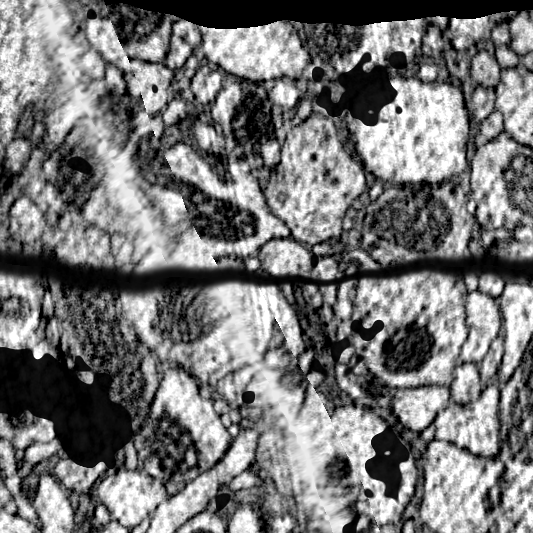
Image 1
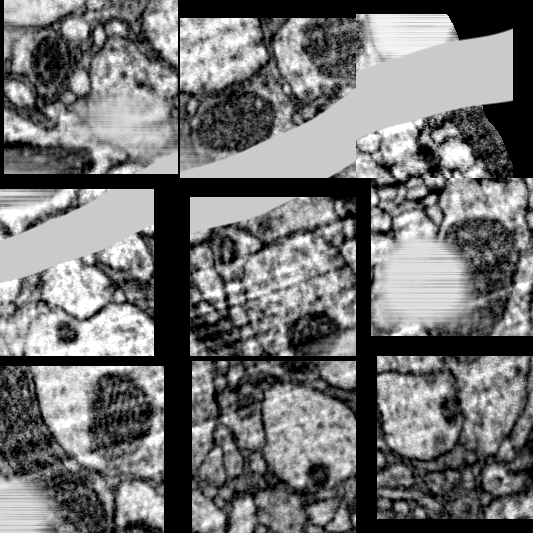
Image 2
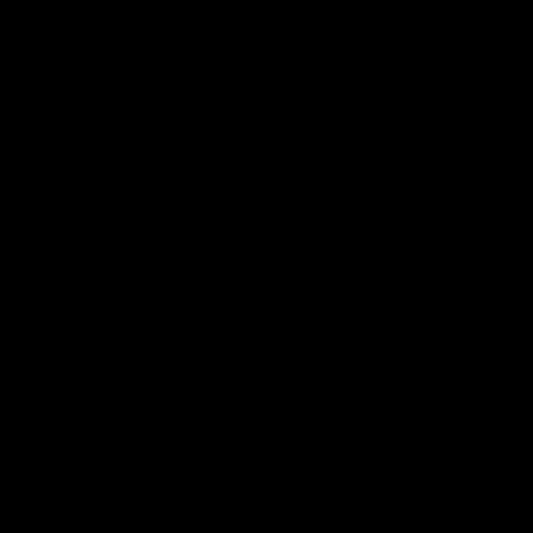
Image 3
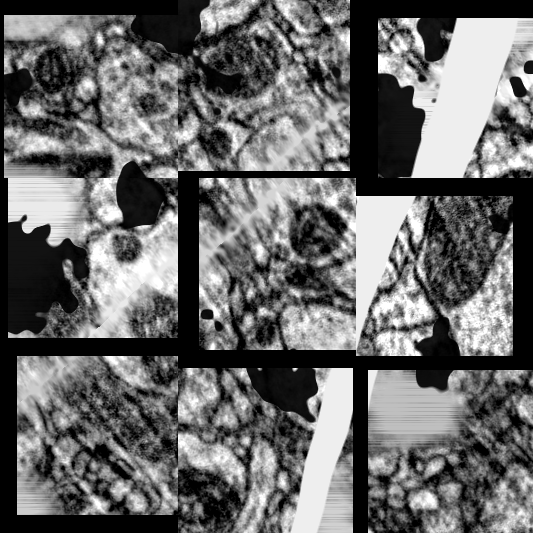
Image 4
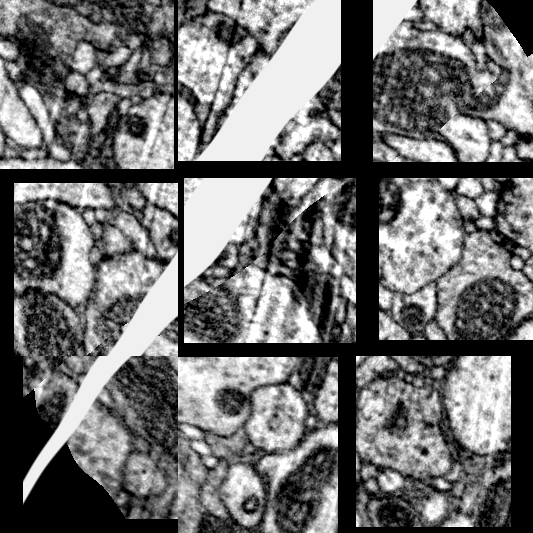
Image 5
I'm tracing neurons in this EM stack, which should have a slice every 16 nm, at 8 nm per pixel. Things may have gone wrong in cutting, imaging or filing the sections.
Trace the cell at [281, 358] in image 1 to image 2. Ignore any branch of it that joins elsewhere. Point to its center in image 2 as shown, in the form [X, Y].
[226, 397]

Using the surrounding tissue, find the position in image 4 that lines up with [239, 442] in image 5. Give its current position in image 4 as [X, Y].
[86, 224]

